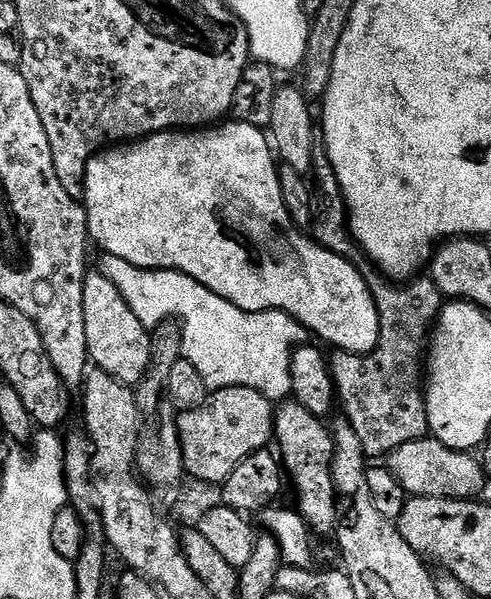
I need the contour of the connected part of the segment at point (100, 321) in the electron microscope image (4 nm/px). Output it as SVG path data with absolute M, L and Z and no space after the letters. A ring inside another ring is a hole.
M101 271L87 272L84 283L84 331L88 335L88 355L90 356L93 368L104 371L112 375L125 385L136 387L143 379L150 366L150 356L152 347L150 346L151 330L140 319L136 319L136 314L132 312L132 307L120 295L120 291Z

